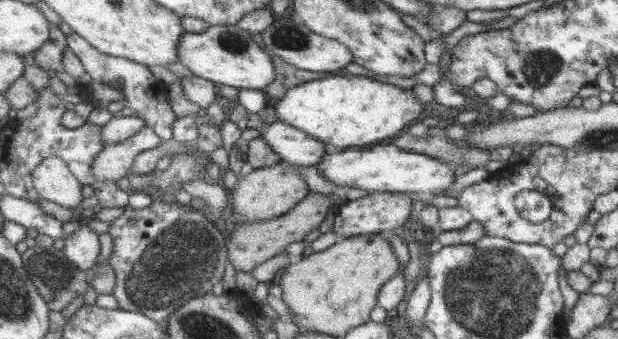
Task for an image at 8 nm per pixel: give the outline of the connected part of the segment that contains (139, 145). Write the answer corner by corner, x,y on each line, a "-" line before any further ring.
148,125
129,140
106,146
94,161
94,176
101,181
113,182
127,177
127,174
132,171
131,167
137,155
147,149
159,147
163,141
164,139
157,135
154,128

